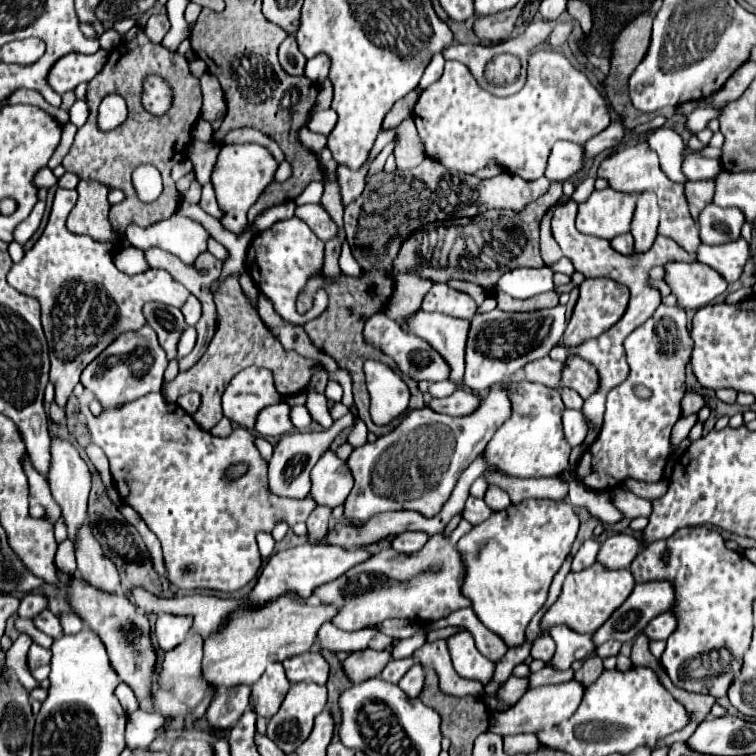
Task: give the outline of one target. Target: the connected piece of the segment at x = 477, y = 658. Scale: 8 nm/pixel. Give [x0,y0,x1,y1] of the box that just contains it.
[446,630,494,686]

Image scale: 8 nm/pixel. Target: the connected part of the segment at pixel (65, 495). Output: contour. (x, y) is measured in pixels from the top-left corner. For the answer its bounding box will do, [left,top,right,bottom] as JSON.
[50,440,90,546]

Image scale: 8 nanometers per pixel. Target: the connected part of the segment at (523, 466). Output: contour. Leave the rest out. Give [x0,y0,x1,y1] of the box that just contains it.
[484,382,570,478]

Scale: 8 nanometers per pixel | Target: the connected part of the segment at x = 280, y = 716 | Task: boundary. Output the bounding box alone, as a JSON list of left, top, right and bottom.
[268,682,326,754]

